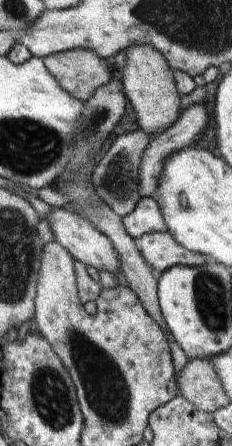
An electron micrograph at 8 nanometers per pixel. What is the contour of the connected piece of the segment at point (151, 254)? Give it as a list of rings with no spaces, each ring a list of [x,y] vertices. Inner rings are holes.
[[[169,232],[141,236],[139,251],[156,274],[173,266],[202,266],[208,261],[208,256],[184,248]]]

